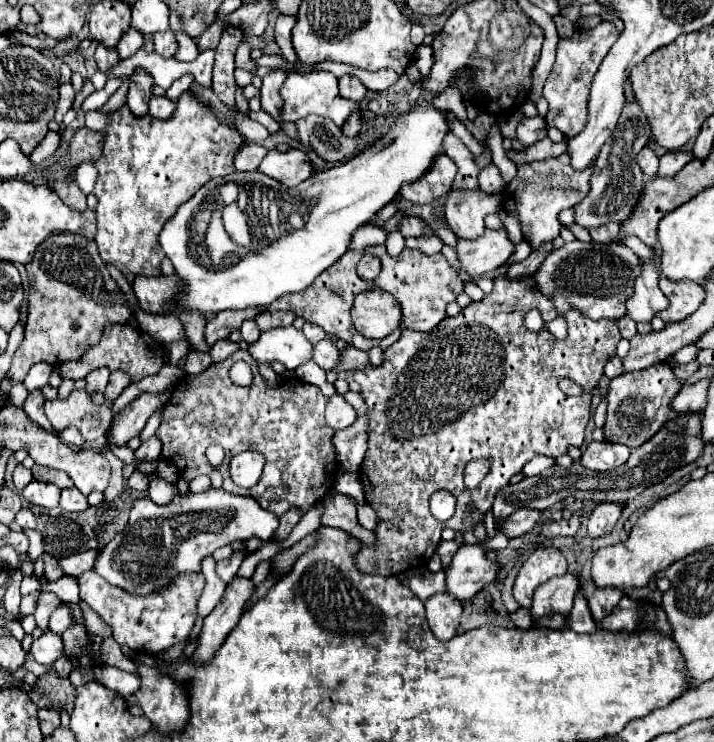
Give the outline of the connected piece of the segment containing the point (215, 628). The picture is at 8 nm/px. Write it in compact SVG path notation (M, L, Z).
M237 576L227 584L221 602L205 618L193 658L209 660L217 652L217 648L223 644L227 634L237 626L237 622L243 614L243 608L247 604L247 600L251 600L253 594L255 594L255 584L249 578Z

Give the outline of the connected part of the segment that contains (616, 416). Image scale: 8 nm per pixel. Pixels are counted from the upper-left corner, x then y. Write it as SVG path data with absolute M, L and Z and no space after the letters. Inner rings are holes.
M667 362L655 364L641 372L627 372L611 380L607 392L607 420L603 426L607 442L621 442L625 446L639 448L645 440L651 440L655 432L677 412L671 408L671 400L677 396L681 382L675 378L673 368Z

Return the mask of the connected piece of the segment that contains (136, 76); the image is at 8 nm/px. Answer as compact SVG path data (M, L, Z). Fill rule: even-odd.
M135 68L129 76L129 90L127 90L127 106L135 116L147 114L147 102L153 94L153 76L145 68Z

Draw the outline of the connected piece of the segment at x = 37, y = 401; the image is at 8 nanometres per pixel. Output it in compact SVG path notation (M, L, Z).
M33 390L33 392L27 396L25 404L23 404L23 412L25 412L25 416L27 416L31 422L39 424L41 428L51 430L51 424L49 424L45 412L43 412L43 404L45 404L45 398L41 396L41 392L39 392L39 390Z

